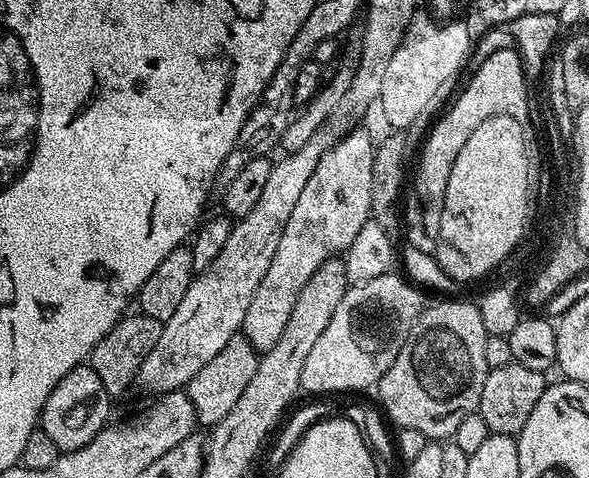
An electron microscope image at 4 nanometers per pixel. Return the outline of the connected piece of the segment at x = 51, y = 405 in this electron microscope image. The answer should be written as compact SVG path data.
M81 365L70 369L58 385L54 385L54 393L46 397L46 405L40 411L39 430L54 441L61 453L77 451L86 446L99 431L109 426L108 403L110 397L106 389L102 389L102 381L98 381L98 373L90 365Z

